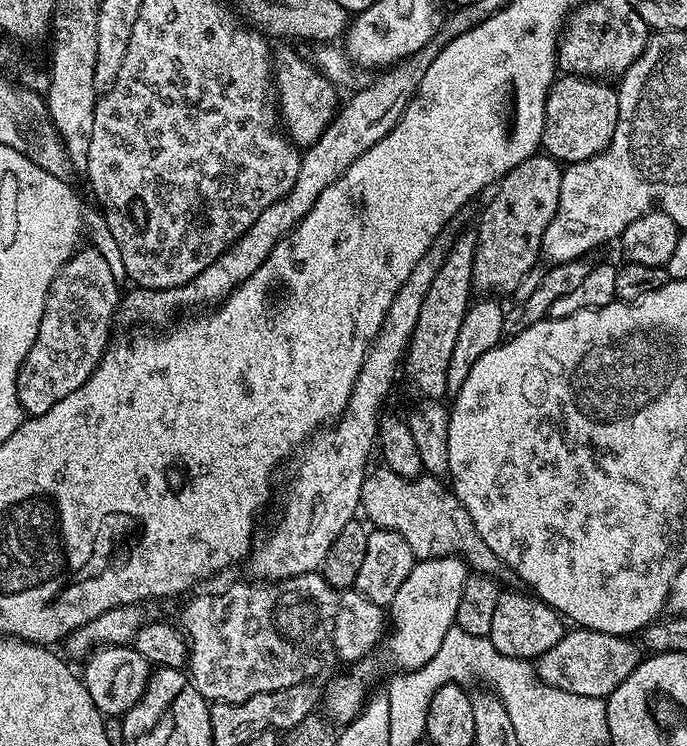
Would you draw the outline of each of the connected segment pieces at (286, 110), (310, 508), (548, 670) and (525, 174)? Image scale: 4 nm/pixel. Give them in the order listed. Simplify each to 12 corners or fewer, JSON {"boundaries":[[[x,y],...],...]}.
{"boundaries":[[[292,48],[274,56],[278,120],[297,146],[334,118],[338,89]],[[437,242],[418,258],[346,410],[303,445],[257,581],[320,572],[357,519],[384,399],[401,371]],[[573,627],[534,664],[542,683],[607,698],[641,662],[626,636]],[[547,154],[495,185],[472,287],[512,292],[541,259],[562,168]]]}

